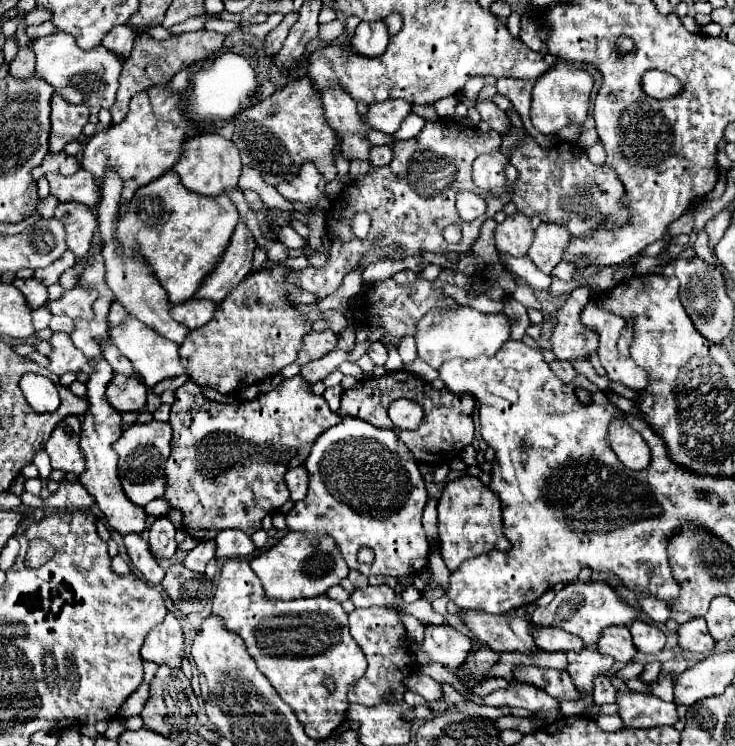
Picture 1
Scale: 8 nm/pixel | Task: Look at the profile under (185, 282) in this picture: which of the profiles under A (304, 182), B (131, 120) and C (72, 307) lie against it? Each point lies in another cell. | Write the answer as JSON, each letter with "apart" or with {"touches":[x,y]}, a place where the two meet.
{"A":"apart","B":{"touches":[148,183]},"C":"apart"}

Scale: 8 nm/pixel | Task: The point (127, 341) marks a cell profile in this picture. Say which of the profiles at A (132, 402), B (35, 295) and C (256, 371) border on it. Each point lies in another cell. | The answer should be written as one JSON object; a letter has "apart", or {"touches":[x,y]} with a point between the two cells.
{"A":{"touches":[143,382]},"B":"apart","C":{"touches":[173,376]}}

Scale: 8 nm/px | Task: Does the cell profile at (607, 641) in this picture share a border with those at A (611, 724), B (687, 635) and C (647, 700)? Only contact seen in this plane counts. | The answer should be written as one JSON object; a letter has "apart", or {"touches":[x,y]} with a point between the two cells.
{"A":"apart","B":"apart","C":"apart"}

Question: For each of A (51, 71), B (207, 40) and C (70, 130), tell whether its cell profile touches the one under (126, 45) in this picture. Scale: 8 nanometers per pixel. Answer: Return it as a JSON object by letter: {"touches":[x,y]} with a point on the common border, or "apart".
{"A":{"touches":[112,51]},"B":{"touches":[132,47]},"C":"apart"}

